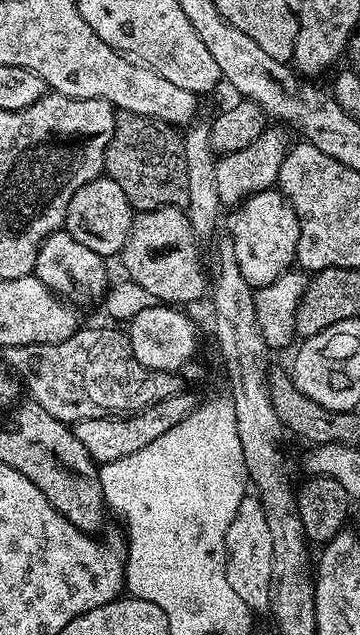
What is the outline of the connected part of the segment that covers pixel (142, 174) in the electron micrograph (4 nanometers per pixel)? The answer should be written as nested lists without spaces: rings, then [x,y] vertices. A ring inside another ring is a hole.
[[[124,111],[117,113],[115,129],[105,152],[105,173],[123,187],[123,195],[127,195],[137,211],[168,205],[181,207],[189,200],[182,134],[174,126],[150,117]]]

